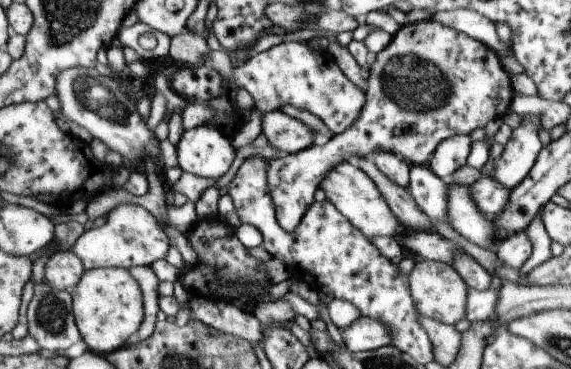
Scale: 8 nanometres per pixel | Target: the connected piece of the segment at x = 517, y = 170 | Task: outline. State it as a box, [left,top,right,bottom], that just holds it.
[491,114,544,190]

